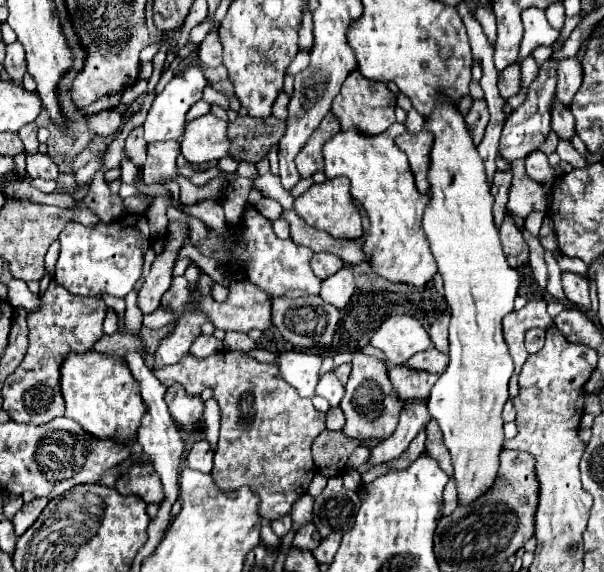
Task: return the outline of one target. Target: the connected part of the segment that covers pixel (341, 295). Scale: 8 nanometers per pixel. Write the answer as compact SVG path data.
M342 268L340 272L332 274L330 278L326 278L322 282L322 288L320 288L320 298L336 308L344 308L350 300L350 296L354 294L354 276L352 276L352 270L350 268Z

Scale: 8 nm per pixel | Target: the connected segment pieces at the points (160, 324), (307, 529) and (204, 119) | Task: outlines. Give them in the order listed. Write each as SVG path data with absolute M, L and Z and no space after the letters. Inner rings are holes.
M164 308L154 310L152 314L144 316L144 320L142 320L142 324L148 328L164 328L164 326L172 326L174 322L176 322L176 314L172 310L164 310Z
M306 524L302 530L296 532L296 536L294 536L294 546L300 548L300 550L310 550L310 552L312 552L314 548L318 548L320 540L322 540L322 538L320 538L316 526L314 526L314 524Z
M206 114L192 120L186 126L180 146L182 146L182 156L190 164L220 160L222 156L228 154L226 122L216 118L214 114Z

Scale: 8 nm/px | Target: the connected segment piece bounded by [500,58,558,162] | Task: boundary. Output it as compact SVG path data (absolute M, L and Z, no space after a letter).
M548 58L540 66L536 80L528 86L526 100L506 120L504 130L502 130L502 138L500 138L500 154L504 156L504 160L512 162L518 158L526 158L528 154L536 152L542 146L542 142L546 140L546 136L550 134L550 120L552 120L550 110L552 110L552 100L556 94L556 68L558 68L556 58Z

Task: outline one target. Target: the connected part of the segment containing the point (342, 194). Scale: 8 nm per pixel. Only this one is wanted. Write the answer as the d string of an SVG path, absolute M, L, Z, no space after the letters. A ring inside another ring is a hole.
M334 178L334 180L326 180L322 184L312 184L308 192L304 192L302 196L296 198L294 210L300 214L300 218L306 220L308 226L312 226L316 230L324 230L332 238L356 240L362 236L362 220L360 220L358 208L354 208L354 204L352 204L348 178Z

